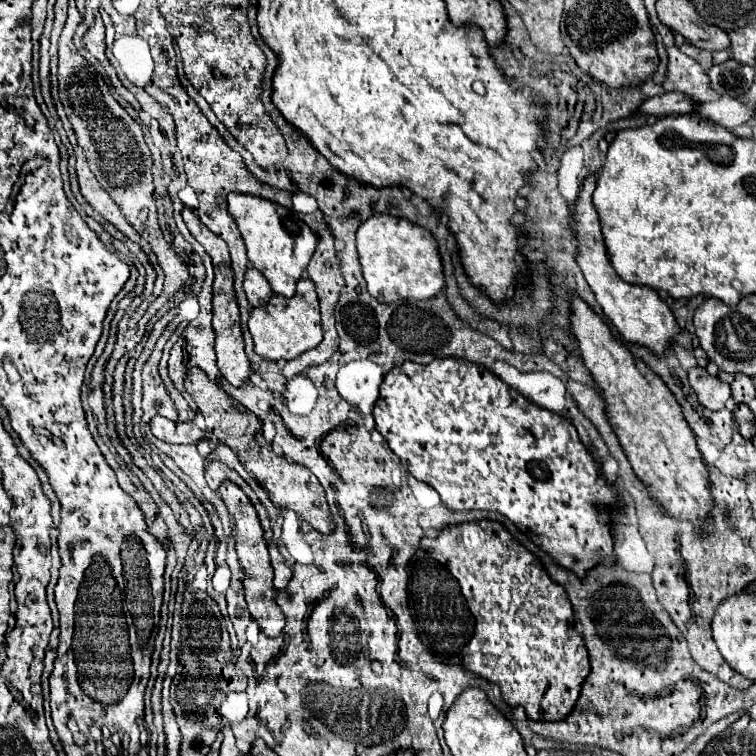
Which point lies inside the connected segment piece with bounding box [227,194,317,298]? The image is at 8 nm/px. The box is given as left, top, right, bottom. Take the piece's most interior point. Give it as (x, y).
(279, 244)

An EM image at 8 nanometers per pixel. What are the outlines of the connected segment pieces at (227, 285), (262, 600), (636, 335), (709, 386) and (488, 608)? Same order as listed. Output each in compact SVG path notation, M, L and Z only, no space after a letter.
M185 208L183 210L183 220L189 228L189 232L195 236L195 240L207 250L207 254L213 258L213 268L215 268L215 282L213 282L213 330L217 336L215 342L215 352L217 352L217 366L221 370L221 374L227 378L227 382L231 386L245 386L249 382L249 374L251 374L251 364L249 358L245 354L245 342L243 342L243 334L241 334L241 326L239 326L239 306L237 306L237 296L233 290L233 270L231 270L231 258L229 258L229 250L227 244L213 234L201 220L199 216L191 210Z
M223 482L219 488L219 494L231 514L231 518L235 520L235 542L237 542L237 554L239 554L239 562L243 566L245 572L245 600L249 606L251 616L259 622L261 630L269 636L275 638L283 632L285 628L285 616L281 612L281 608L275 602L275 588L273 588L273 568L271 568L271 560L269 560L269 552L267 552L267 542L263 538L263 528L259 524L259 516L255 512L255 506L251 504L251 500L245 496L245 492L233 484L233 482Z
M589 174L583 180L583 186L577 194L577 200L571 208L571 222L569 228L575 234L577 240L577 264L587 280L587 284L591 286L597 304L603 308L605 316L611 320L611 324L621 332L621 336L629 342L647 346L649 350L653 350L657 356L663 356L665 348L671 344L673 336L679 334L679 326L669 310L669 306L657 296L657 292L653 288L647 286L637 286L637 284L629 284L625 280L621 280L621 276L617 276L615 268L609 264L609 256L607 256L607 248L603 244L603 236L601 236L601 224L599 224L599 216L591 204L591 194L595 190L597 184L597 176Z
M693 366L689 370L689 382L691 388L695 390L699 402L707 408L707 410L721 410L725 408L725 400L731 396L729 384L721 382L715 376L709 376L705 368Z
M481 520L481 522L469 522L469 524L457 524L457 526L449 526L449 528L443 528L439 538L423 538L421 540L421 546L417 550L417 554L411 558L411 564L409 564L409 608L411 608L411 614L413 614L413 620L415 620L415 626L417 626L417 632L419 632L419 638L421 642L431 648L431 652L441 660L441 662L447 662L447 664L459 664L463 666L465 670L469 672L475 672L483 678L487 678L489 682L497 684L501 688L501 696L503 700L509 704L509 706L523 706L527 716L531 720L541 720L541 722L555 722L555 720L565 720L579 694L581 694L581 686L585 682L585 678L589 676L591 672L591 666L589 666L589 654L587 654L587 648L583 644L583 638L581 634L575 630L575 616L573 616L573 608L571 608L571 602L565 594L565 590L561 588L561 584L557 584L555 580L549 578L549 574L545 572L545 568L541 566L541 560L531 554L525 546L521 546L511 534L509 530L501 524L501 522L493 522L493 520Z

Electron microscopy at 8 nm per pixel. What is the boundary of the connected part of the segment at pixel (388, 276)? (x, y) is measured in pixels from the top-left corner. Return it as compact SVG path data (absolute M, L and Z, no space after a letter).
M373 214L357 230L357 250L367 280L367 290L383 304L395 300L429 300L445 286L439 244L433 234L405 218L391 214Z

